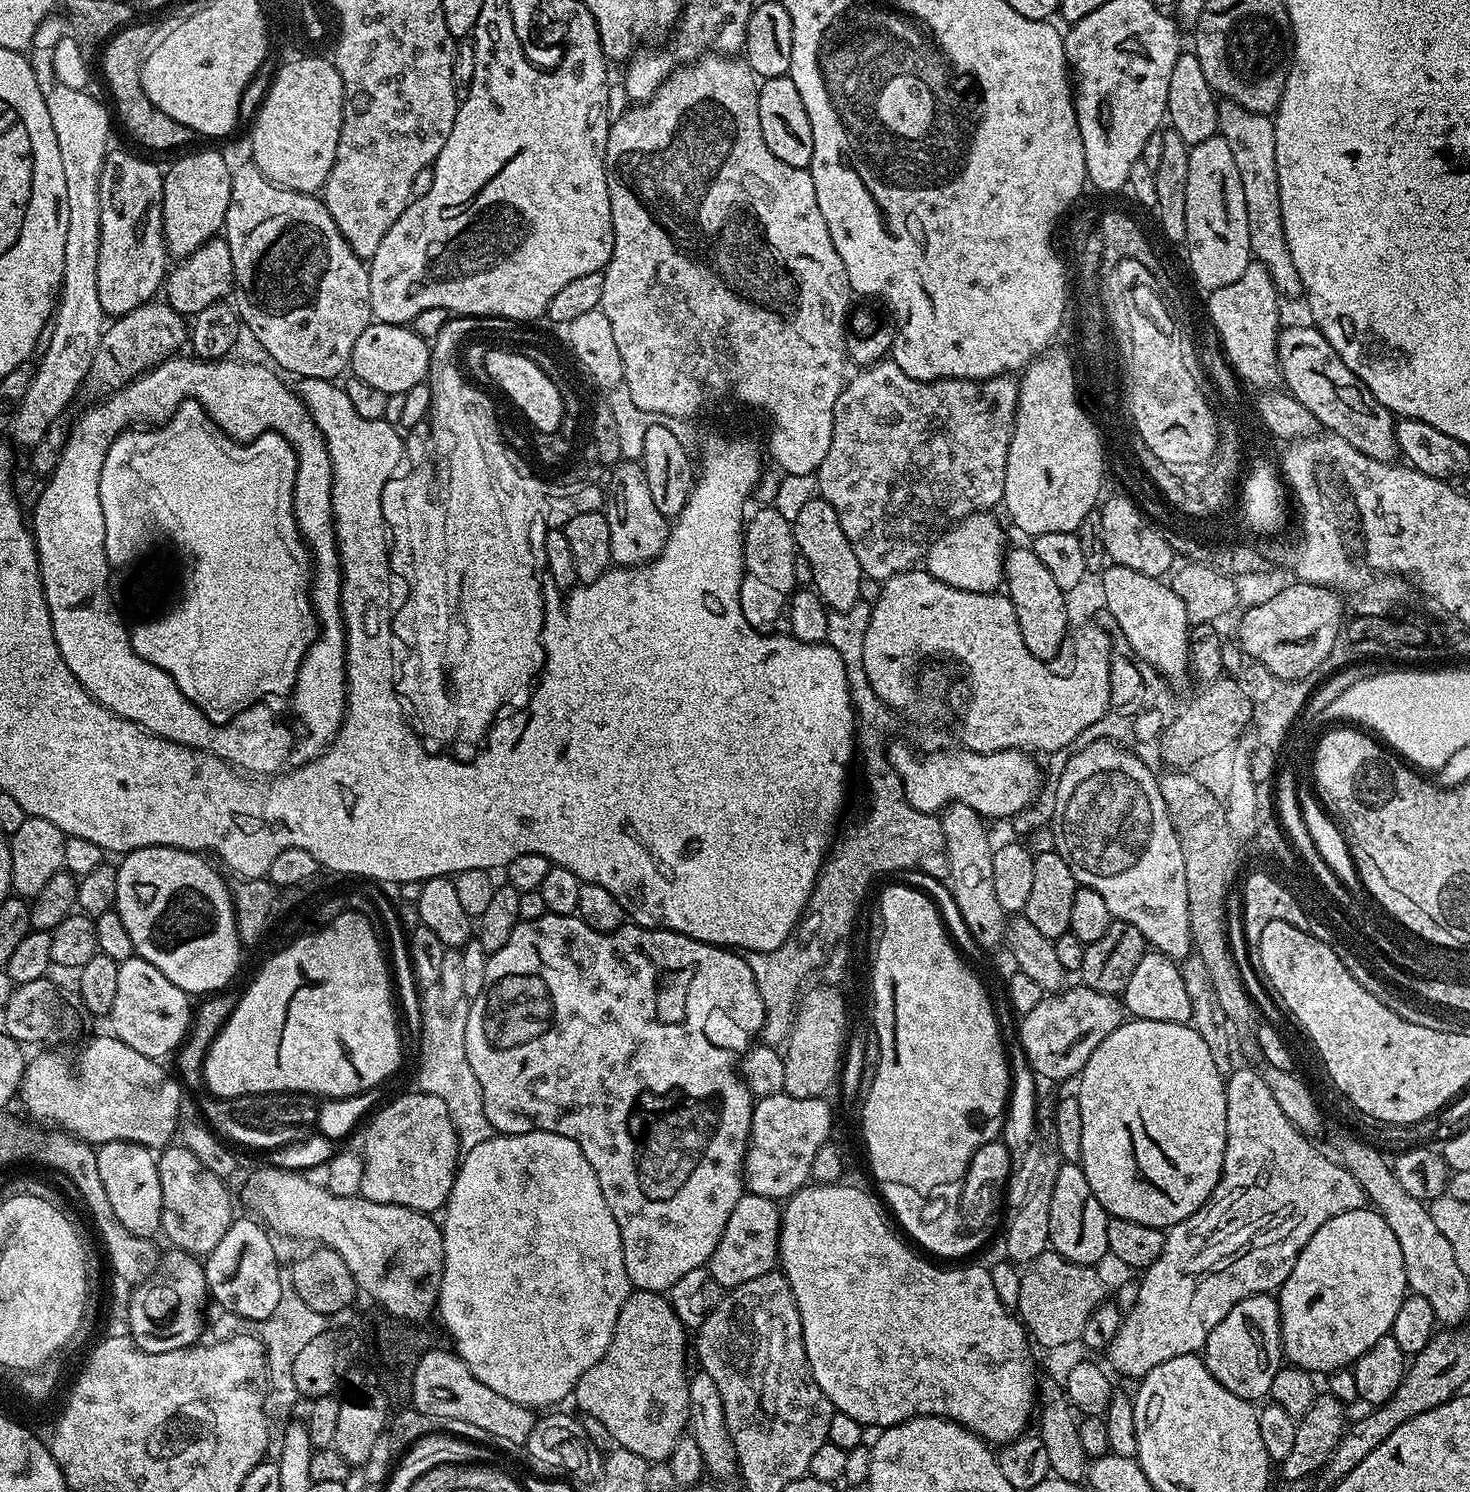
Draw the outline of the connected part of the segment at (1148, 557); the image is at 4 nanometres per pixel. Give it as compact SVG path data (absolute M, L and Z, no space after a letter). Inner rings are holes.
M1119 495L1110 497L1108 501L1105 499L1098 508L1102 514L1102 538L1106 542L1107 559L1112 564L1121 564L1130 570L1138 570L1138 574L1163 577L1163 572L1168 567L1173 567L1173 545L1168 545L1167 538L1156 529L1157 525L1141 511L1131 496Z

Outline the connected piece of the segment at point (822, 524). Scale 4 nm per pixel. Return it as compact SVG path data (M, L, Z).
M823 498L809 500L799 511L798 518L792 522L792 533L796 539L797 553L805 556L812 567L814 573L812 588L823 598L825 605L833 612L848 612L855 604L861 603L860 584L866 577L860 569L854 550L850 550L850 542L846 542L846 534L842 534L842 522L838 522L838 514L834 506L830 506L830 502L826 502Z

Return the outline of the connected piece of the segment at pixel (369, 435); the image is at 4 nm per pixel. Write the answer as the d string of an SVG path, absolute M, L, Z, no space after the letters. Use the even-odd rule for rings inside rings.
M303 378L299 381L298 395L304 402L304 407L308 415L314 418L314 422L322 430L325 440L328 442L329 457L332 460L332 520L336 524L336 545L340 551L340 569L342 570L342 588L362 588L364 586L364 576L368 574L368 570L372 572L372 578L382 578L388 576L388 572L384 567L384 563L388 561L386 530L384 524L384 515L382 514L382 490L386 486L386 482L391 476L397 475L400 459L404 456L404 444L400 441L401 433L398 431L397 425L388 424L383 420L371 420L370 418L362 418L362 414L358 414L358 410L354 410L354 405L350 403L350 398L344 393L343 387L339 383L331 380L323 380L322 378Z

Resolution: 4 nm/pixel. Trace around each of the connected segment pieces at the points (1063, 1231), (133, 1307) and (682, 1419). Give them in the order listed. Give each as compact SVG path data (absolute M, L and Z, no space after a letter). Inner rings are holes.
M1061 1163L1060 1173L1054 1182L1054 1194L1050 1198L1048 1243L1051 1251L1075 1264L1099 1265L1099 1260L1109 1255L1106 1242L1109 1219L1102 1202L1094 1198L1094 1190L1090 1190L1090 1182L1086 1182L1086 1174L1079 1163Z
M165 1251L162 1263L156 1271L131 1289L128 1336L133 1344L154 1354L191 1348L201 1339L200 1331L204 1328L204 1303L209 1303L209 1300L203 1263L186 1252Z
M633 1291L618 1314L614 1338L606 1354L602 1354L602 1358L594 1362L594 1366L590 1366L582 1378L578 1378L574 1401L583 1415L598 1418L610 1430L619 1447L633 1451L649 1462L667 1461L688 1428L688 1356L690 1360L689 1329L685 1328L678 1314L674 1314L667 1295Z

